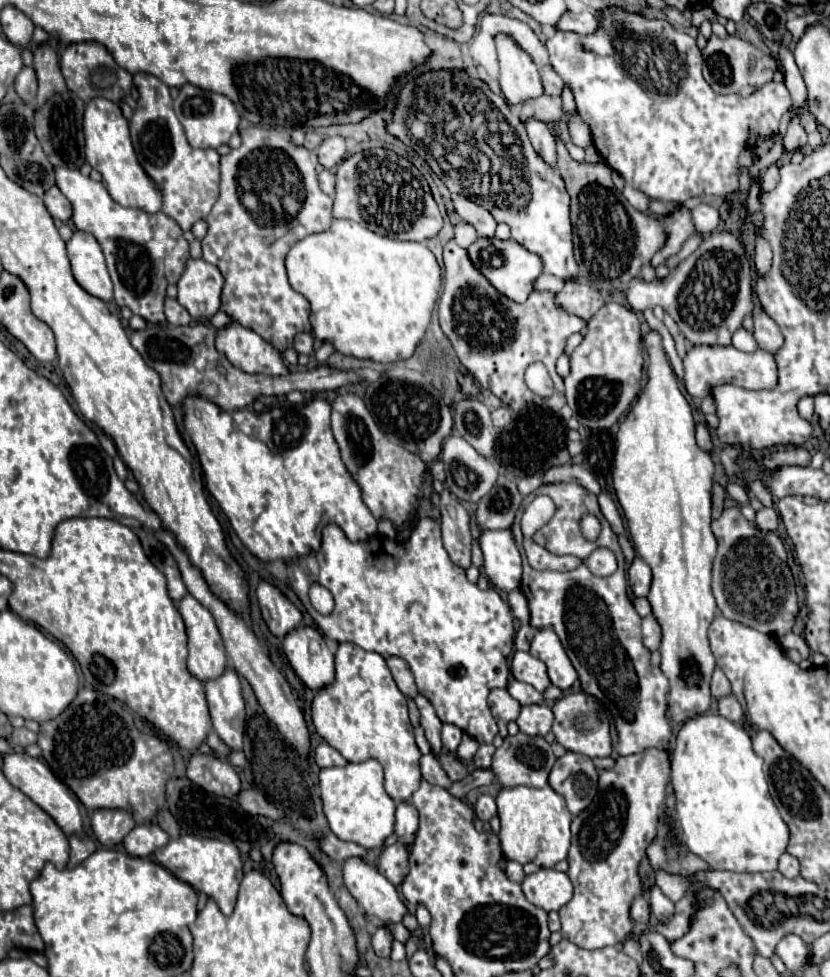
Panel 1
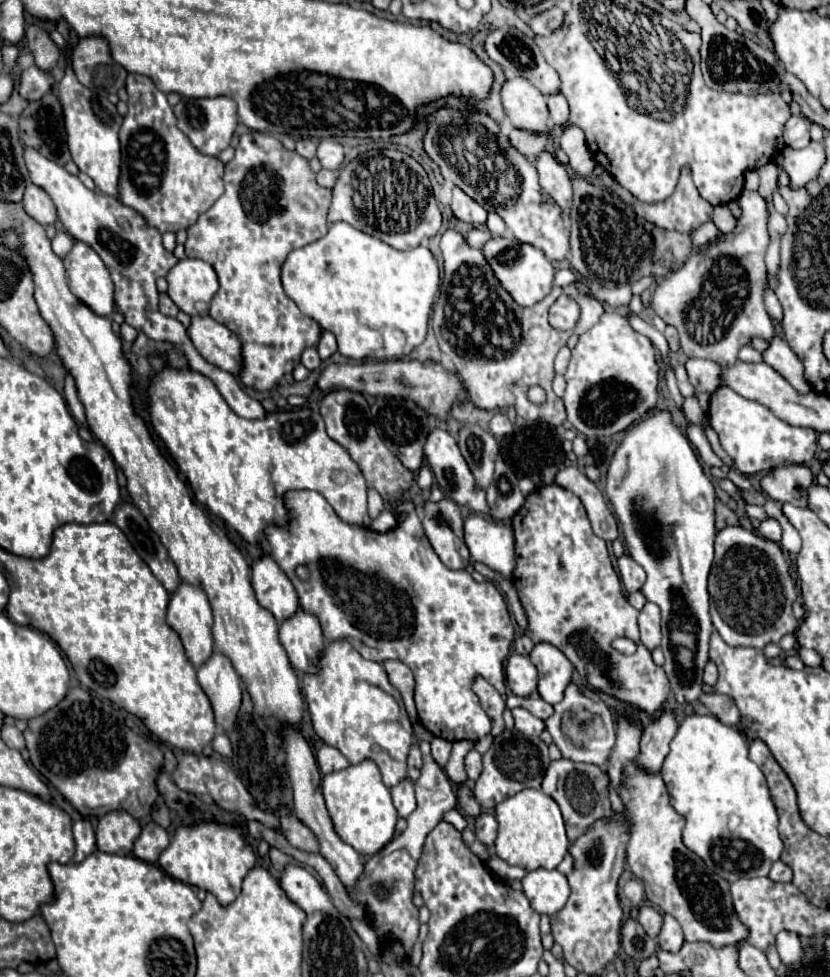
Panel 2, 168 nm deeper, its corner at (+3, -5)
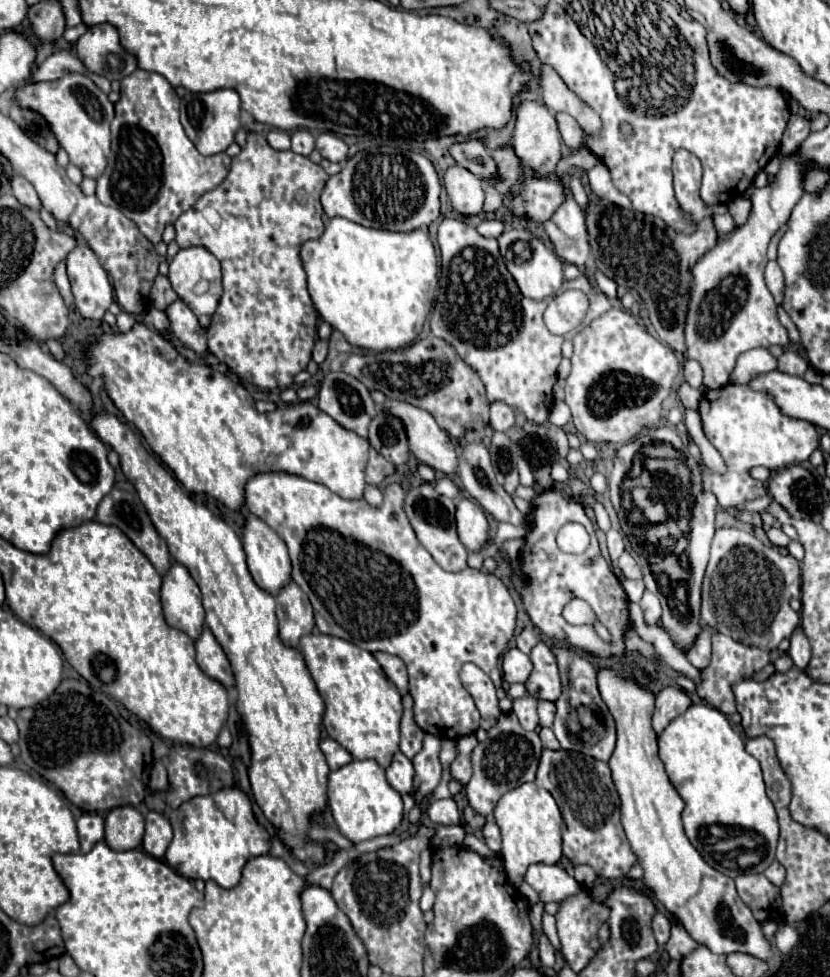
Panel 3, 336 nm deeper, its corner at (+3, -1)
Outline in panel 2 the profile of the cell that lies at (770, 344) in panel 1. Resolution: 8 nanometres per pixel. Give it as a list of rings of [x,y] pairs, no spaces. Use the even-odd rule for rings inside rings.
[[[779,335],[769,339],[769,347],[763,351],[763,361],[769,363],[777,373],[781,373],[793,385],[793,389],[797,393],[807,395],[811,391],[809,383],[805,383],[805,379],[803,379],[801,361]]]

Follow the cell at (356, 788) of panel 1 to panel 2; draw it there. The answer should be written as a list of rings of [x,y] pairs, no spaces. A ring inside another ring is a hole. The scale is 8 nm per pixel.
[[[361,761],[359,765],[351,765],[345,771],[333,771],[323,777],[321,783],[323,797],[327,803],[327,811],[333,821],[335,833],[349,843],[361,855],[375,855],[381,851],[395,833],[397,811],[391,801],[389,789],[381,781],[379,767],[373,761]]]

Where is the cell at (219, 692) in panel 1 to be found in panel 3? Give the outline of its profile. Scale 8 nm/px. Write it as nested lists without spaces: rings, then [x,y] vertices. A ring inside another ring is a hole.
[[[203,627],[201,637],[195,641],[195,651],[197,651],[197,665],[207,673],[209,677],[217,679],[225,687],[233,687],[233,675],[229,661],[225,659],[225,653],[209,627]]]

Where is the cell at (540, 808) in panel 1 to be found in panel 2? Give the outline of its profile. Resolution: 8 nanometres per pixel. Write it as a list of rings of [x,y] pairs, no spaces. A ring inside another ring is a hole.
[[[525,789],[501,801],[495,807],[495,819],[499,823],[499,833],[495,839],[495,853],[509,865],[519,865],[527,871],[557,869],[557,865],[567,855],[569,841],[565,835],[559,805],[543,791]]]

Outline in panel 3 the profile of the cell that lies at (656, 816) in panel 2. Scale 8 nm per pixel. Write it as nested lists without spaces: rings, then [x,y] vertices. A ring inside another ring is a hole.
[[[609,667],[597,671],[597,685],[617,725],[617,747],[609,759],[609,767],[621,797],[621,823],[645,871],[645,885],[699,945],[709,947],[717,955],[739,951],[761,961],[771,961],[775,957],[773,947],[765,939],[761,923],[753,917],[751,909],[741,903],[733,879],[709,867],[683,831],[681,811],[685,801],[671,785],[657,755],[657,735],[651,727],[655,709],[653,691],[633,679],[621,677]]]

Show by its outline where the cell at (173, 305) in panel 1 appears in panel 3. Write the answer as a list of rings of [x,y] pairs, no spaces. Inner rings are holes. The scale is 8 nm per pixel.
[[[157,275],[155,281],[153,281],[153,287],[151,287],[151,293],[149,293],[149,301],[153,307],[157,309],[165,309],[169,303],[173,303],[177,299],[177,293],[173,291],[169,279],[165,275]]]

